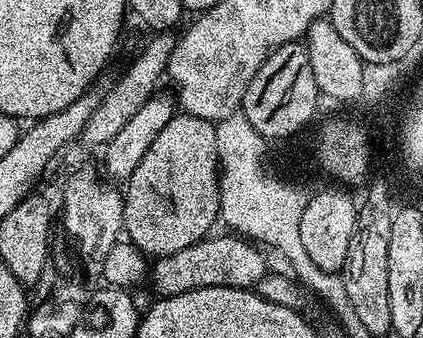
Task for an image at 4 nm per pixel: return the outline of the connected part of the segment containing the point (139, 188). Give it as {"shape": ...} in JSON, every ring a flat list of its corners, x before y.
{"shape":[[177,114,153,138,153,146,145,150,145,158,133,170,125,182,123,232,126,239,140,249,147,258,177,254,185,246,193,246,212,231,221,216,219,206,219,159,217,158,217,134,215,124,196,116]]}

